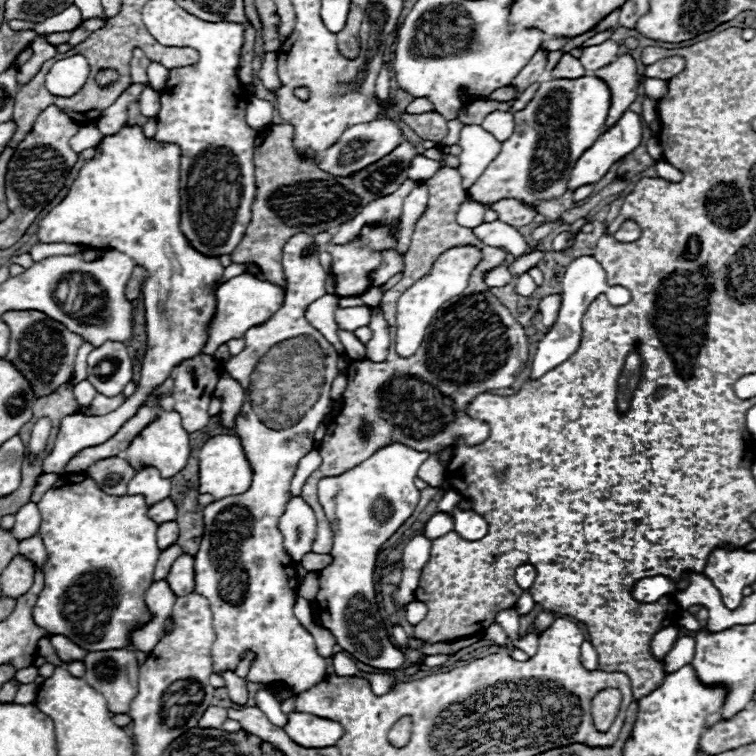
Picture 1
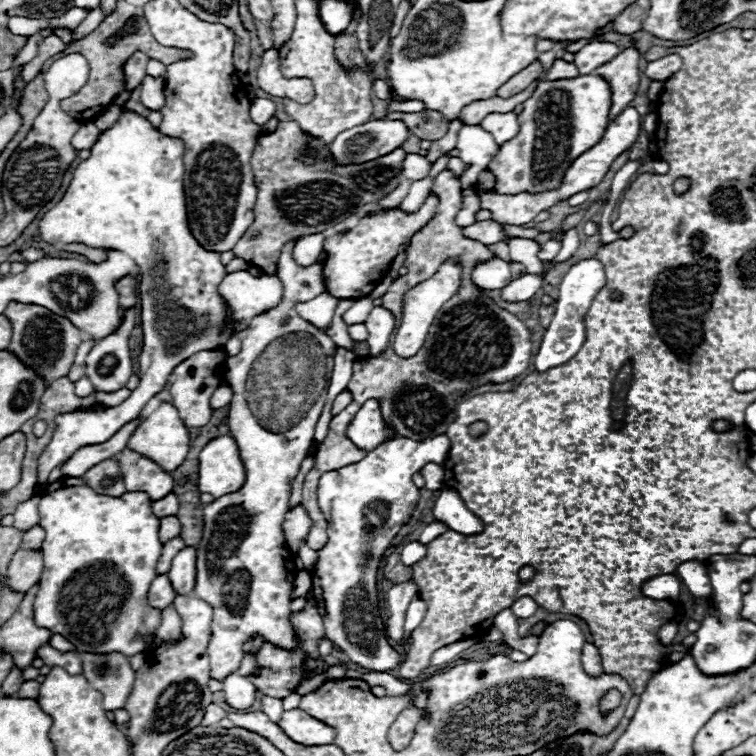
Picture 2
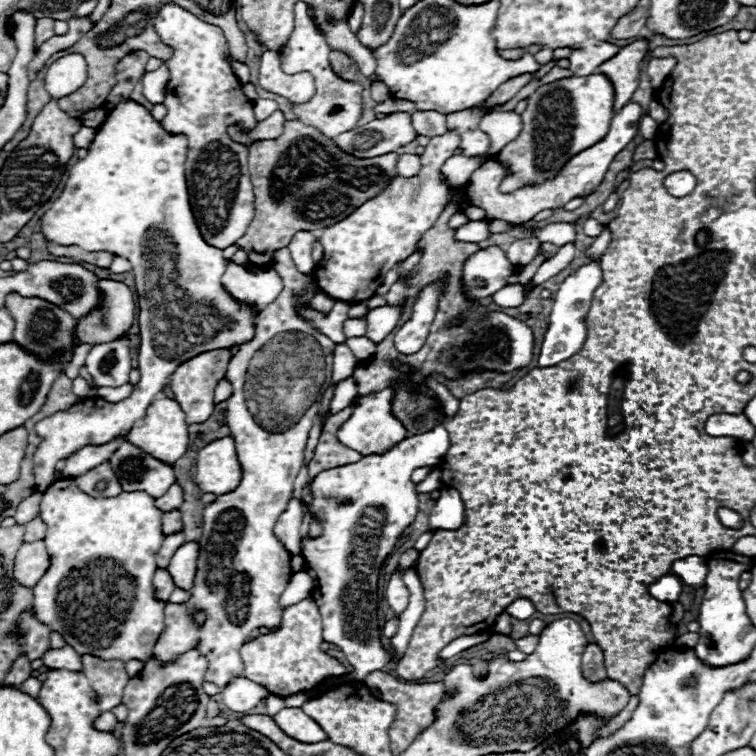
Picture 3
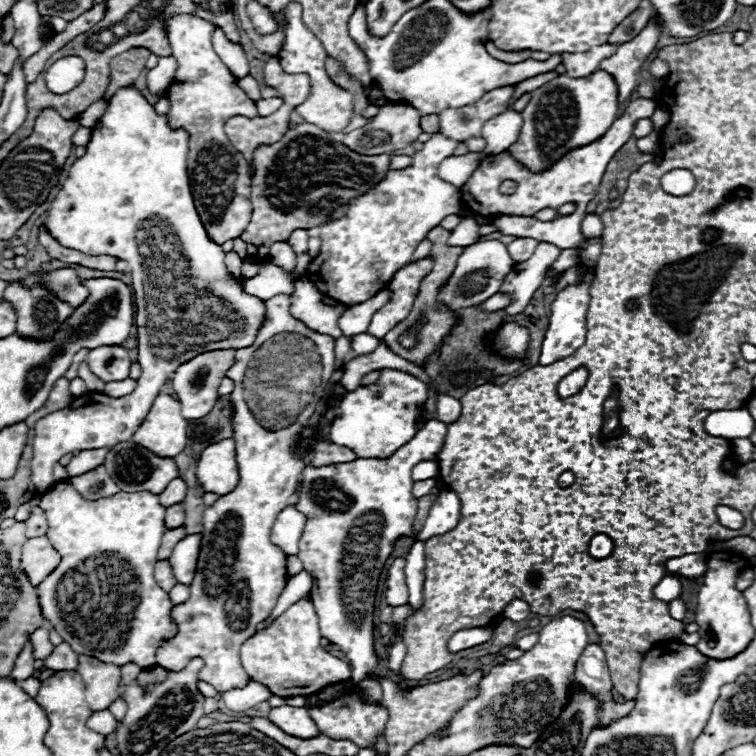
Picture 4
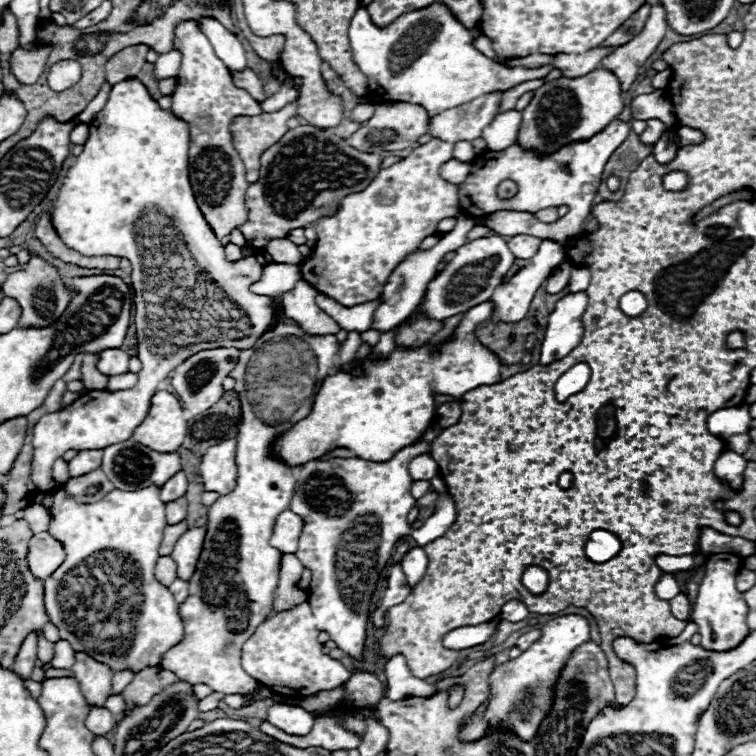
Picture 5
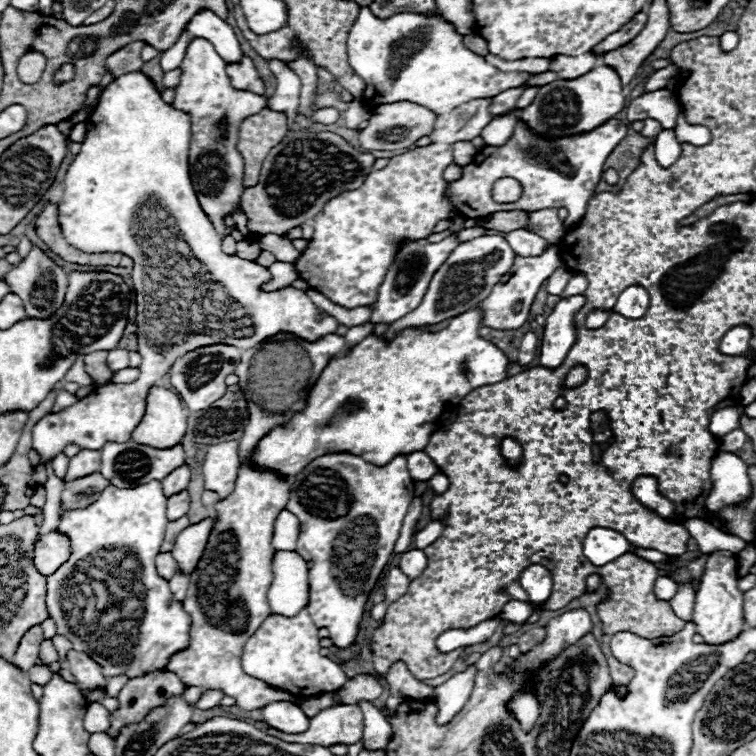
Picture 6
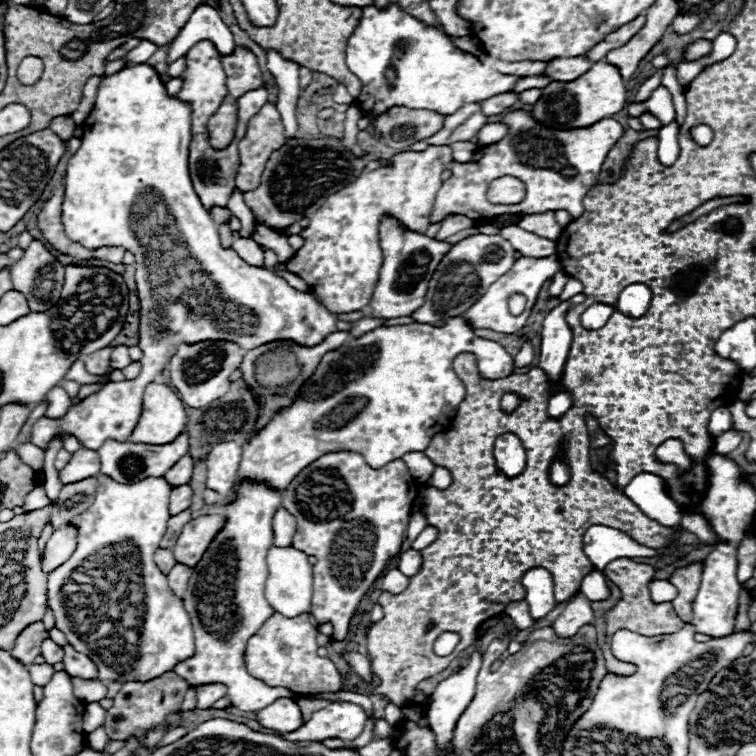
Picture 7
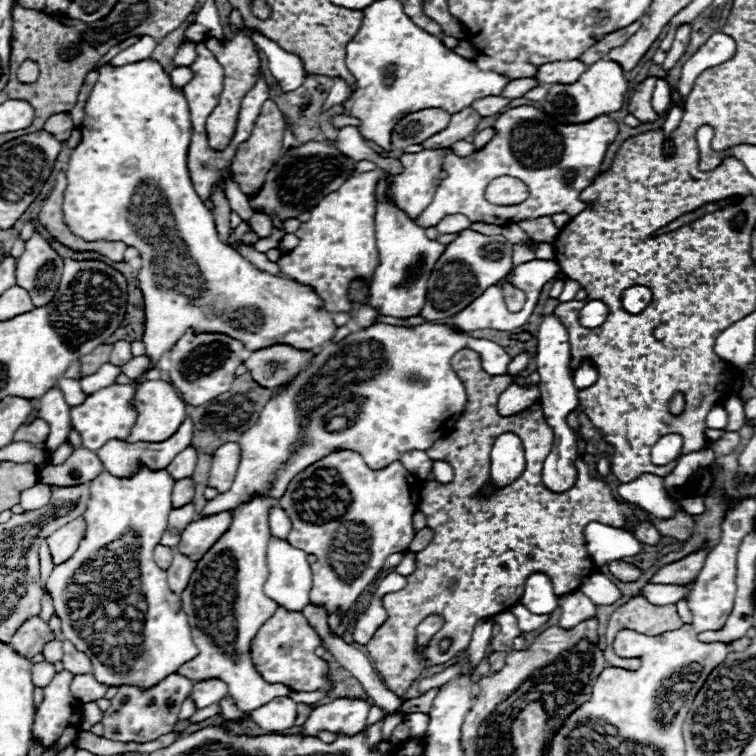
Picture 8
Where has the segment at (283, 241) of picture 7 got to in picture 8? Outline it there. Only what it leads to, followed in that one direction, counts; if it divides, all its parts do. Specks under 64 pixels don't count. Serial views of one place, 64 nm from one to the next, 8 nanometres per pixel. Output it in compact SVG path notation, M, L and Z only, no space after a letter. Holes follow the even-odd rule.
M254 212L254 216L250 218L250 228L258 234L258 238L268 238L272 234L272 220L266 214Z

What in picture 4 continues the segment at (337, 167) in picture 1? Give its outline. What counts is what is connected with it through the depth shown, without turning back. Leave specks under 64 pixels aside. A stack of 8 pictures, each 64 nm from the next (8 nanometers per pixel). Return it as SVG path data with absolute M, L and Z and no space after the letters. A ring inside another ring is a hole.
M384 106L366 126L352 130L348 134L342 134L340 142L358 154L378 156L378 154L394 152L398 148L406 148L408 144L416 142L416 138L420 134L422 134L422 128L420 128L420 112L418 110L414 110L412 106Z

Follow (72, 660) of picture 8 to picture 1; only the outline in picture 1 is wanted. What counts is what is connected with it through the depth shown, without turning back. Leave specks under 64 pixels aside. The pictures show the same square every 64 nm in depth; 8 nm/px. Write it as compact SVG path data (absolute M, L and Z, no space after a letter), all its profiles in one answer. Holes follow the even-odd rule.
M120 648L120 650L106 650L106 652L90 652L84 658L84 666L86 666L86 682L98 690L108 704L108 710L114 714L128 714L130 702L134 700L136 692L138 692L138 660L136 660L136 652L128 650L128 648Z

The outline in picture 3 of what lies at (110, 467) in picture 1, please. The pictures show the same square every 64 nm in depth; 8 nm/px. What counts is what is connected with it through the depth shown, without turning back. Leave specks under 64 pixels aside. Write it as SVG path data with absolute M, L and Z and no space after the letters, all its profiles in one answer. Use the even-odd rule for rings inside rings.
M102 462L98 468L92 468L90 472L76 478L78 488L94 498L110 498L118 496L122 492L122 486L118 478L114 476L114 470L110 468L110 462Z

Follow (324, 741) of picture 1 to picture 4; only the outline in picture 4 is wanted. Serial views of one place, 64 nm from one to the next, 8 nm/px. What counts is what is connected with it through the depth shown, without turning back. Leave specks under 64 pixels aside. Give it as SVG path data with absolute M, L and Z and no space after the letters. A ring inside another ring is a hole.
M280 706L270 710L268 714L270 722L274 722L278 728L282 728L286 734L308 740L320 734L318 726L306 712L306 708L294 708L294 706Z

